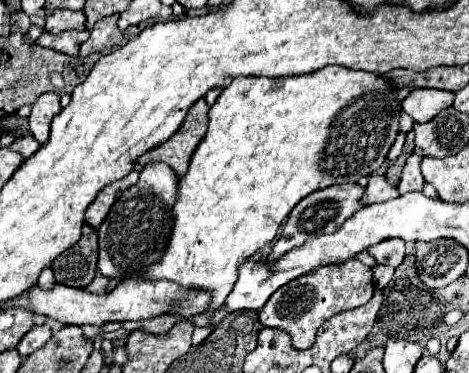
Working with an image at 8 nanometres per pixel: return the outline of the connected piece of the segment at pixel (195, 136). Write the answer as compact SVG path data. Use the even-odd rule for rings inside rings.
M198 99L192 105L186 121L182 123L182 129L178 129L178 133L174 133L174 137L170 137L166 143L144 153L138 159L138 163L148 165L154 161L162 161L170 165L176 175L182 177L188 171L194 149L204 139L206 129L208 129L208 105L204 99Z

